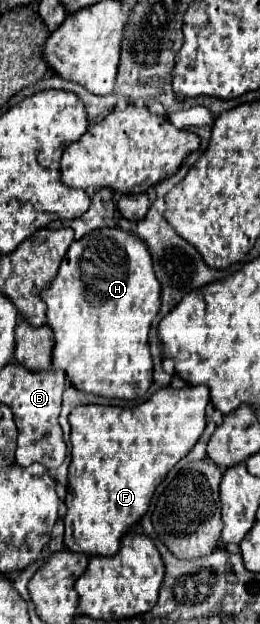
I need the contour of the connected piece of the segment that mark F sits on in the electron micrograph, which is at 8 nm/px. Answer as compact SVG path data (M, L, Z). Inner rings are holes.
M164 387L152 395L150 401L136 407L102 407L102 405L80 405L72 411L72 461L68 471L68 495L64 515L64 547L72 553L84 555L112 555L120 549L120 537L128 533L148 511L150 499L168 475L168 471L186 457L206 427L206 405L210 401L208 387Z

